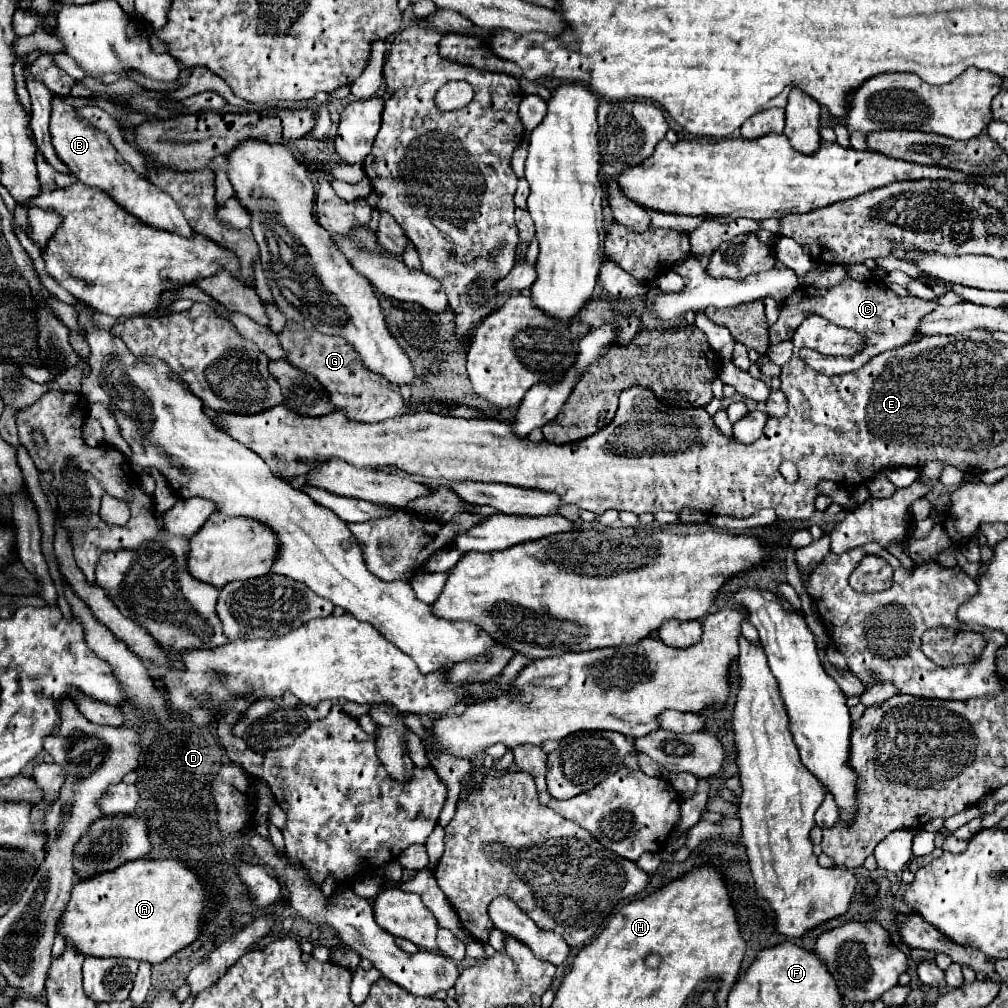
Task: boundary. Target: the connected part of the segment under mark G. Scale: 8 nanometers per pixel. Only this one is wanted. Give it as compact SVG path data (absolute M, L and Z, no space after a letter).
M287 322L287 328L279 334L279 342L287 352L287 360L293 366L313 374L329 392L329 400L335 408L343 410L347 416L359 422L381 422L391 416L407 414L411 408L405 406L399 386L391 386L379 374L367 370L355 348L343 336L327 336L319 334L317 330L307 330L297 322Z

